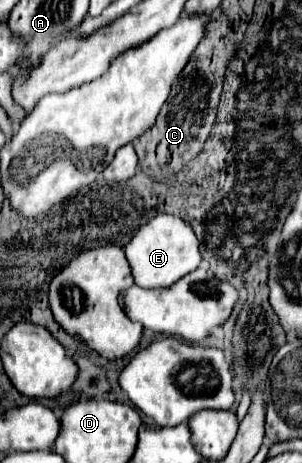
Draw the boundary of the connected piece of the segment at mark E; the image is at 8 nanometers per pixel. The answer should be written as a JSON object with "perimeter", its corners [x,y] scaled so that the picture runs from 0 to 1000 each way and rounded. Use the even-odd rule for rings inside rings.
{"perimeter":[[[513,464],[493,473],[454,503],[447,512],[421,525],[414,533],[421,564],[440,581],[447,611],[460,620],[566,620],[579,616],[606,594],[646,585],[666,568],[666,546],[659,546],[659,516],[646,512],[632,486],[606,477],[586,464]]]}

